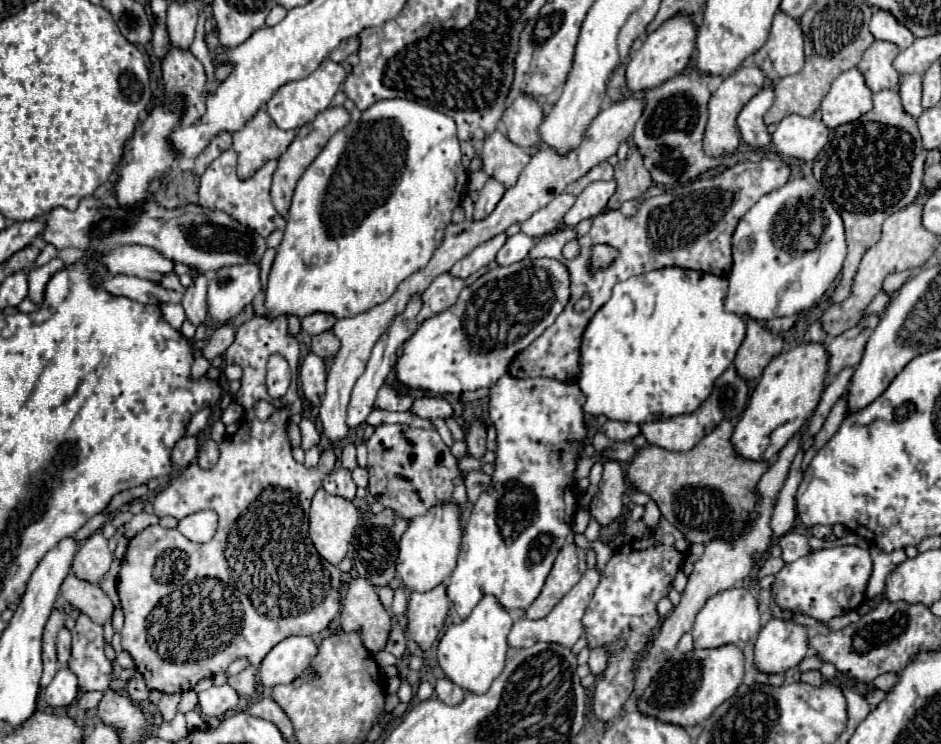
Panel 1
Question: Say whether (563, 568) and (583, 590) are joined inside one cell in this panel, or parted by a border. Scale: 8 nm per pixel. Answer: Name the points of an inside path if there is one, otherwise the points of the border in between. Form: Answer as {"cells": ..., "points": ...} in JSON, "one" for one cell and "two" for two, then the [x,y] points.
{"cells":"two","points":[[524,614],[531,620],[538,620],[547,616],[561,601],[561,598],[581,580],[583,574],[588,569]]}

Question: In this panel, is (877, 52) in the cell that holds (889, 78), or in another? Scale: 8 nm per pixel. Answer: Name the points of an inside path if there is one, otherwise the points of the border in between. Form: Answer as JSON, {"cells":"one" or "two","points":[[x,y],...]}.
{"cells":"one","points":[[885,65]]}

